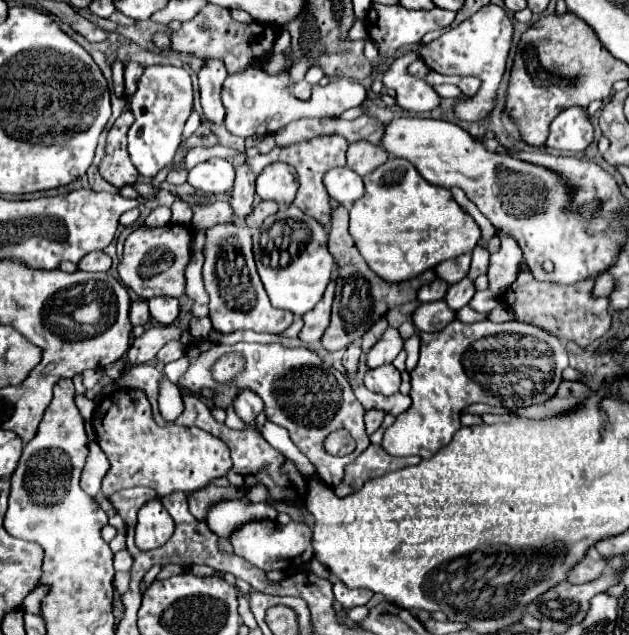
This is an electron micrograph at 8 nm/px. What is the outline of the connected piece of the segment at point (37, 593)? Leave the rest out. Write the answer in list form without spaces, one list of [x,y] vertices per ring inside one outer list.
[[[40,585],[31,593],[29,593],[25,600],[23,600],[23,610],[26,612],[31,613],[39,613],[39,616],[42,617],[40,611],[40,603],[42,599],[47,595],[49,592],[49,587],[46,585]]]

